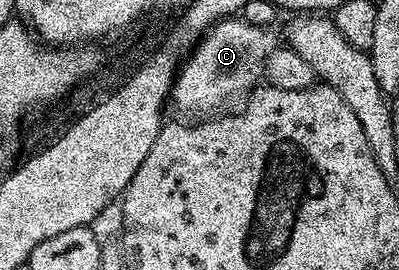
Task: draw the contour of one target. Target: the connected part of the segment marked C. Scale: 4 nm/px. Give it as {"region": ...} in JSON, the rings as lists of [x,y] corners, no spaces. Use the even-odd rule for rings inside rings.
{"region":[[[241,18],[217,20],[207,32],[201,35],[191,51],[183,57],[182,63],[179,65],[172,81],[171,107],[176,107],[180,112],[189,112],[192,115],[189,117],[200,118],[205,114],[219,113],[223,109],[220,107],[227,100],[238,99],[237,101],[239,101],[241,98],[247,97],[257,87],[262,76],[262,65],[274,50],[270,32],[267,27],[251,25],[250,22]]]}

